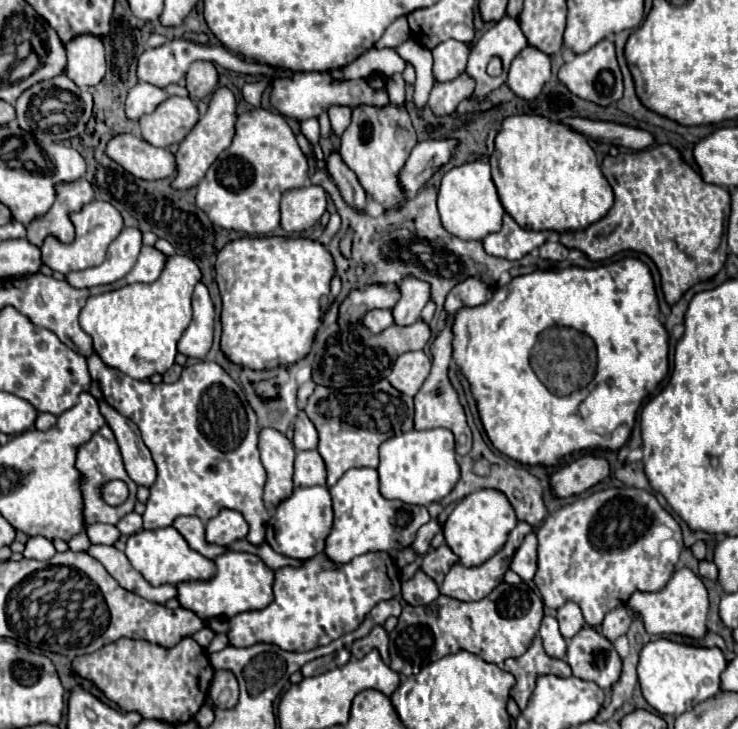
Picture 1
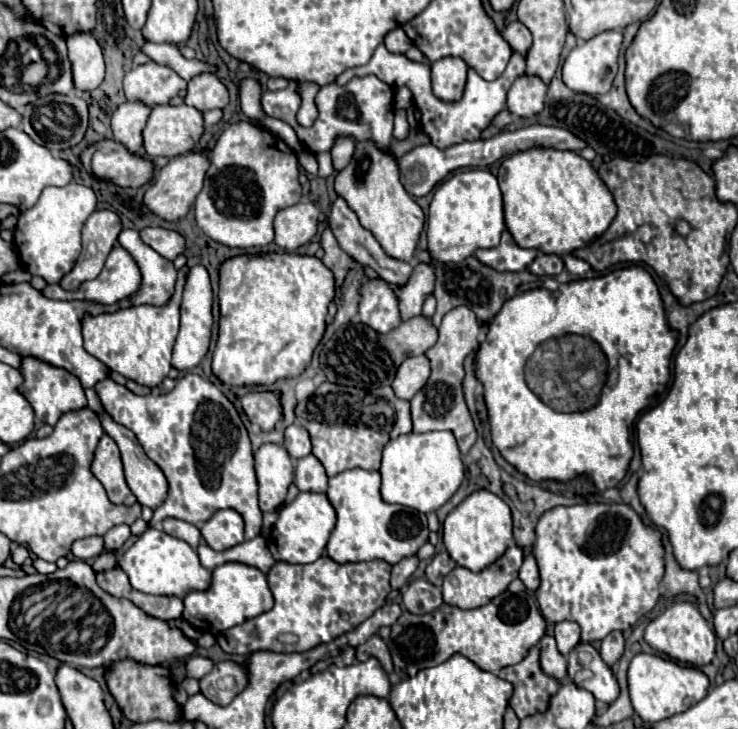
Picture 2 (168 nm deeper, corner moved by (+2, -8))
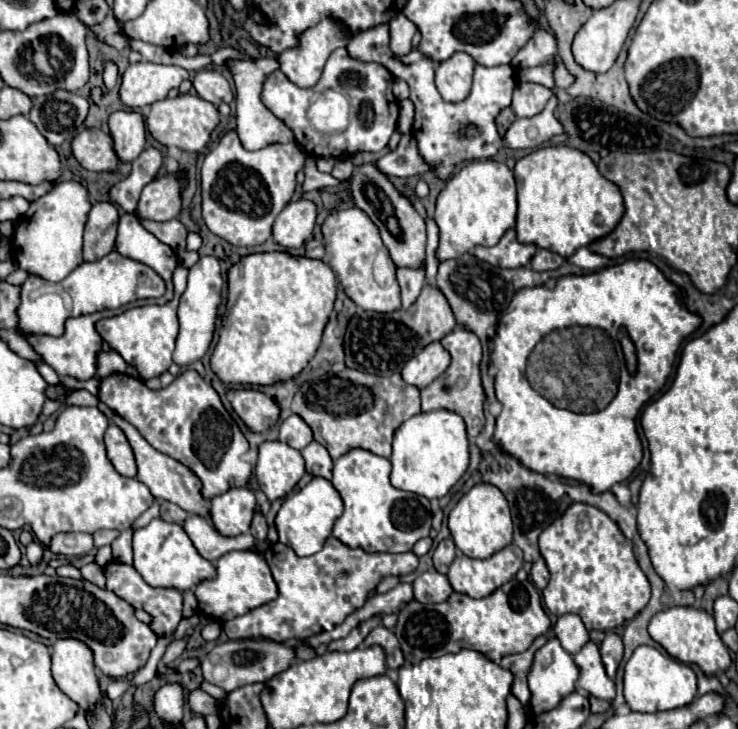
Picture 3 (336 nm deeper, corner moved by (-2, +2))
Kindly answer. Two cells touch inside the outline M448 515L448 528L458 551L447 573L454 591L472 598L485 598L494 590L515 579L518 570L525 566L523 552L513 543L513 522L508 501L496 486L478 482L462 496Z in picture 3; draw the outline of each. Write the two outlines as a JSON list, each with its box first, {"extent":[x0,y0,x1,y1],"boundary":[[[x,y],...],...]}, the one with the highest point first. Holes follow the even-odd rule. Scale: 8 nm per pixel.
[{"extent":[447,481,513,559],"boundary":[[[477,481],[455,505],[448,515],[447,525],[458,552],[468,558],[486,559],[513,543],[510,507],[496,486]]]},{"extent":[447,543,524,599],"boundary":[[[510,543],[509,546],[502,548],[502,550],[486,559],[468,558],[462,552],[458,552],[449,567],[447,578],[454,591],[479,599],[485,598],[506,582],[515,579],[518,570],[524,566],[522,550],[514,543]]]}]

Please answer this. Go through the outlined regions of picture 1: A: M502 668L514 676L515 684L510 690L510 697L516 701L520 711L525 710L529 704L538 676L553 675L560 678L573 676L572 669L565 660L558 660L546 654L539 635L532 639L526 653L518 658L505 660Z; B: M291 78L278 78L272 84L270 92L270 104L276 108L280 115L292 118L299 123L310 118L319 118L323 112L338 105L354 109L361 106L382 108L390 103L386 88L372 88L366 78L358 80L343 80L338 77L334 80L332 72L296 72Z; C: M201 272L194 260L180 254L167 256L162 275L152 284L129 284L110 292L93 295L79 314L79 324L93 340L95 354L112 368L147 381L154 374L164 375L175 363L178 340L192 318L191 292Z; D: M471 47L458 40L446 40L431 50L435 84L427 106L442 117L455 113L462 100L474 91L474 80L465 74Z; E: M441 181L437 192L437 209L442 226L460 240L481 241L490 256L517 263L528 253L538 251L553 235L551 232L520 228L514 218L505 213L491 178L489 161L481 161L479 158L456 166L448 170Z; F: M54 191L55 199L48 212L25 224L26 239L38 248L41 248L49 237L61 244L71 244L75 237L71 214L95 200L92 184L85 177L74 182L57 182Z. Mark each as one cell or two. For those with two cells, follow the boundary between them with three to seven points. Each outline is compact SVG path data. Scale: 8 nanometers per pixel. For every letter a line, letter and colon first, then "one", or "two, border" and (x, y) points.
A: one
B: one
C: one
D: two, border (464, 73), (460, 73), (450, 81), (435, 81)
E: two, border (505, 213), (502, 216), (500, 228), (497, 231), (488, 233), (480, 240)
F: one

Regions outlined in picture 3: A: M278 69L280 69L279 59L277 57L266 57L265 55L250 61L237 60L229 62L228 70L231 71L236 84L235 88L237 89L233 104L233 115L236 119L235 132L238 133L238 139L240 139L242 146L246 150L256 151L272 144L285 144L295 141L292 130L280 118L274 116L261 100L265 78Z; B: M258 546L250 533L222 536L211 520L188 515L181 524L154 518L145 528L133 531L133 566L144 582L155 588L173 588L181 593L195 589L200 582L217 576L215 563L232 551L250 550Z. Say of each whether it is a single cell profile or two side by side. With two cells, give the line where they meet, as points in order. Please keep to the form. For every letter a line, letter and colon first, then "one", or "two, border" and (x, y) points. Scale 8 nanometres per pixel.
A: one
B: two, border (181, 525), (181, 528), (189, 537), (195, 549), (213, 564)

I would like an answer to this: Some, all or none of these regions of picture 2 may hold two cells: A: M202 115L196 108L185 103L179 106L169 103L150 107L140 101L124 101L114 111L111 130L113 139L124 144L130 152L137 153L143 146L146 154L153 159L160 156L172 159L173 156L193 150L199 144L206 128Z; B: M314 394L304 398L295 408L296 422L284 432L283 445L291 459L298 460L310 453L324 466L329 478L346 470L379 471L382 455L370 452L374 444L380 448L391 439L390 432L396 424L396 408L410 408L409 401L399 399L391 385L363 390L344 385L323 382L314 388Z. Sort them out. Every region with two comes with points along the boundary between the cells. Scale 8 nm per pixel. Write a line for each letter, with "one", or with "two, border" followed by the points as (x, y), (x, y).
A: two, border (152, 107), (141, 132), (143, 145)
B: two, border (296, 422), (309, 435), (311, 453)

